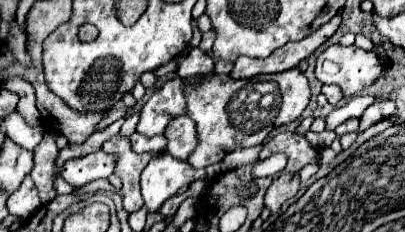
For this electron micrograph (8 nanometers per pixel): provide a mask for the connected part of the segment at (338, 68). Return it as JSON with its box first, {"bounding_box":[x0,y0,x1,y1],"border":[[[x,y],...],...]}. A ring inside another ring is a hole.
{"bounding_box":[316,45,382,97],"border":[[[330,45],[316,61],[316,79],[338,85],[344,97],[354,97],[372,85],[382,73],[382,61],[374,51]]]}

